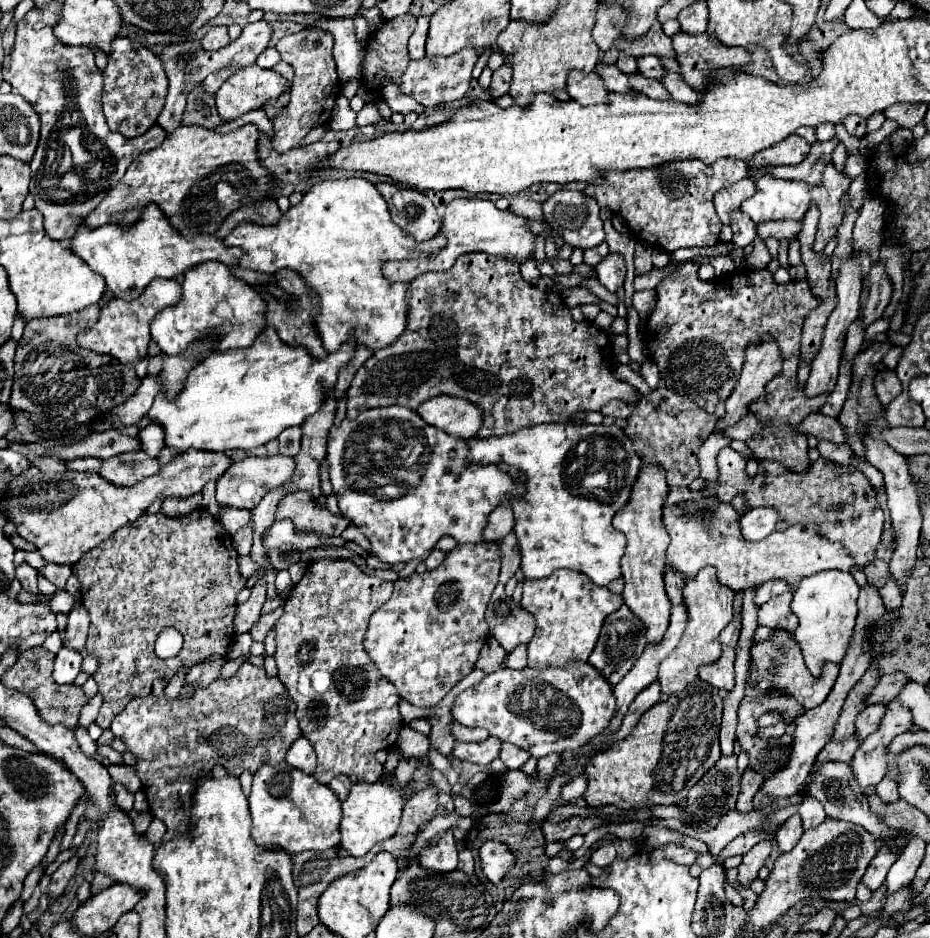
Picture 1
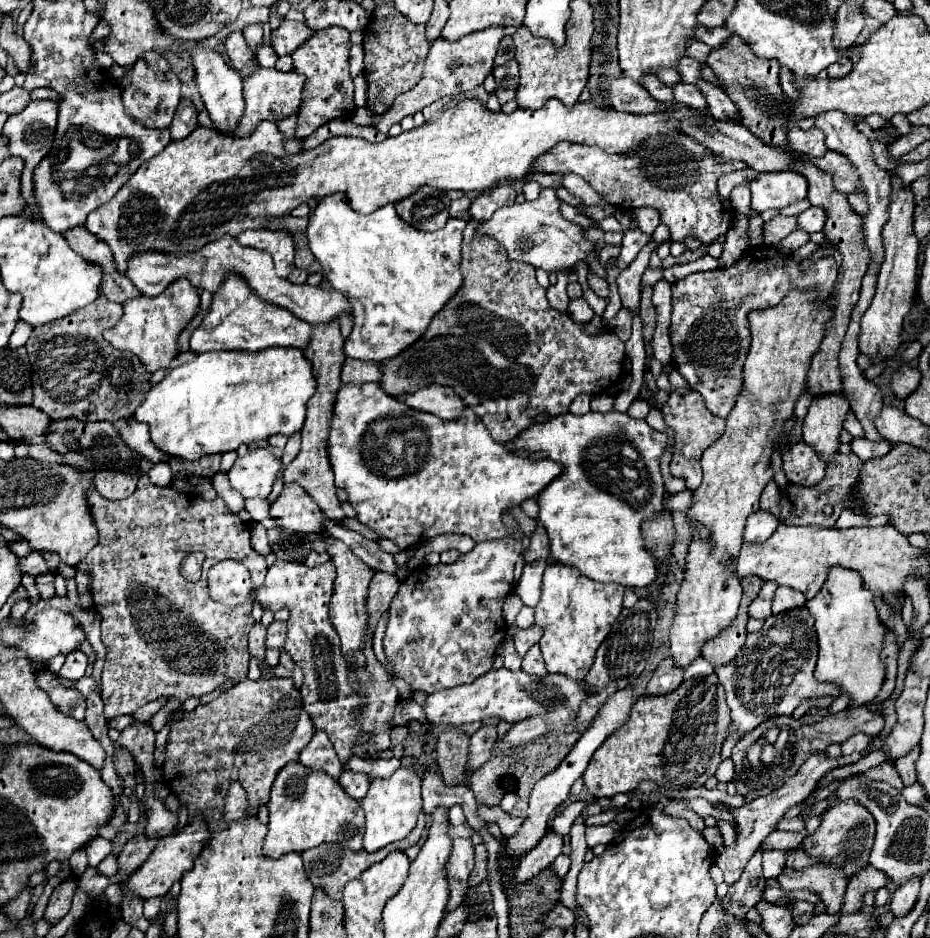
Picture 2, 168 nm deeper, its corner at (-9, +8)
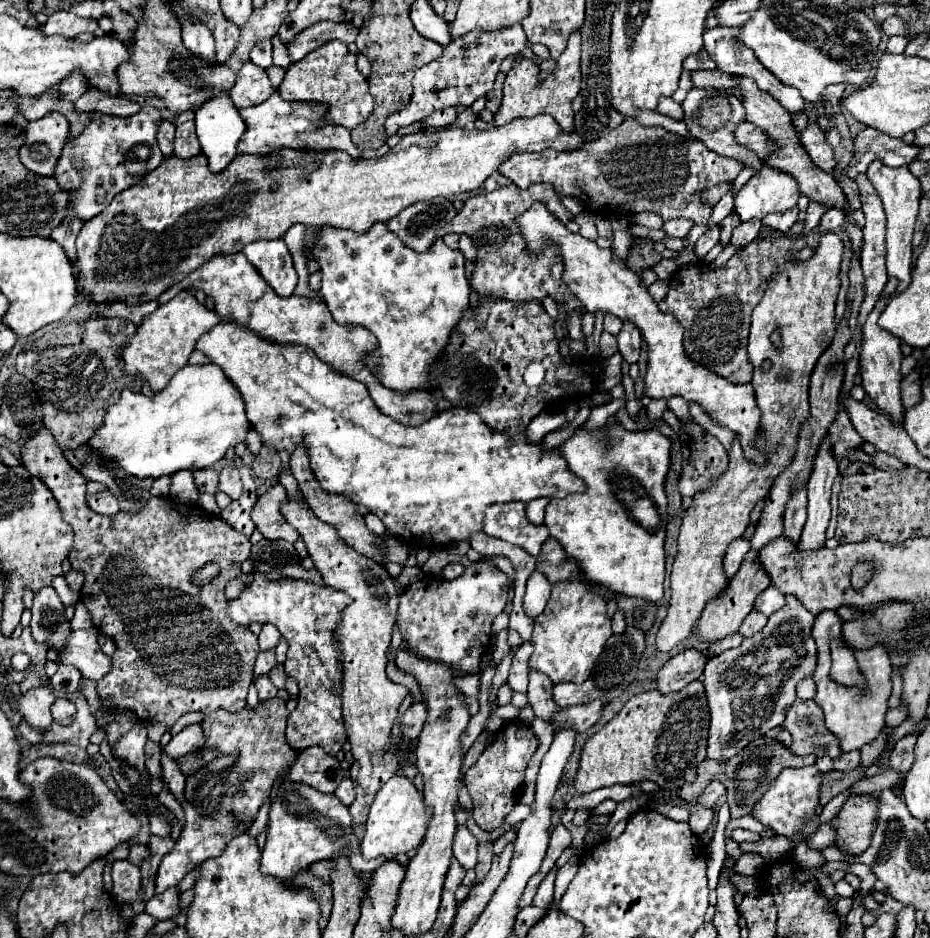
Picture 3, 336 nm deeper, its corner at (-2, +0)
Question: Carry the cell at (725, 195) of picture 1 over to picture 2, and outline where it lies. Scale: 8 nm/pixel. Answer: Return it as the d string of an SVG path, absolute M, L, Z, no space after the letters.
M745 168L745 170L739 170L739 172L731 172L731 174L723 174L717 182L717 188L719 188L719 194L723 198L729 198L731 190L741 184L745 178L755 178L755 172L751 168Z

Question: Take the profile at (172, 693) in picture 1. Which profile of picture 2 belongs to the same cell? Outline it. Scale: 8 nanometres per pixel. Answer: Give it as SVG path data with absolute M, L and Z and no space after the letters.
M171 699L167 704L162 707L148 722L153 730L157 733L159 732L167 723L169 714L176 709L179 709L182 704L175 699Z

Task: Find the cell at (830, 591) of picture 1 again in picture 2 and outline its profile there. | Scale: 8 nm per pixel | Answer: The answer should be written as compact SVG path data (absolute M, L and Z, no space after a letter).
M831 568L827 582L819 590L819 594L807 602L807 608L815 616L819 638L815 678L819 682L831 682L839 686L841 694L847 694L851 698L849 708L873 702L885 682L885 664L881 660L885 626L879 620L873 592L863 588L863 580L857 572Z

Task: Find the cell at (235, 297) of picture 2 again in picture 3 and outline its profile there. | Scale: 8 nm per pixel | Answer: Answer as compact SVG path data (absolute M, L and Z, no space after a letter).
M224 316L220 324L202 334L196 342L196 350L218 364L240 390L246 402L246 416L268 446L292 452L294 446L302 442L308 448L310 468L326 492L348 496L354 504L364 504L384 522L386 532L404 542L422 536L428 548L436 548L470 540L474 532L482 532L484 512L490 504L530 502L542 496L564 498L586 490L584 482L570 472L564 458L558 456L558 450L546 452L542 446L530 446L524 442L524 434L516 436L516 440L498 436L480 416L464 408L448 408L420 426L404 426L376 408L362 382L336 374L334 368L320 362L310 348L302 344L276 344L230 316Z

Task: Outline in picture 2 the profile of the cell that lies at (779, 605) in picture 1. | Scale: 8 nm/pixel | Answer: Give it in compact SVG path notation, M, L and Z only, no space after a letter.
M779 586L773 596L773 614L805 606L805 602L807 598L801 592L795 592L793 588L787 588L787 586Z

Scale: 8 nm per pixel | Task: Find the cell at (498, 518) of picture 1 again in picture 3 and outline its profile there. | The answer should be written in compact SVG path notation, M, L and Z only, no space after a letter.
M532 500L526 504L526 518L534 524L542 524L544 520L544 508L546 508L548 500Z

